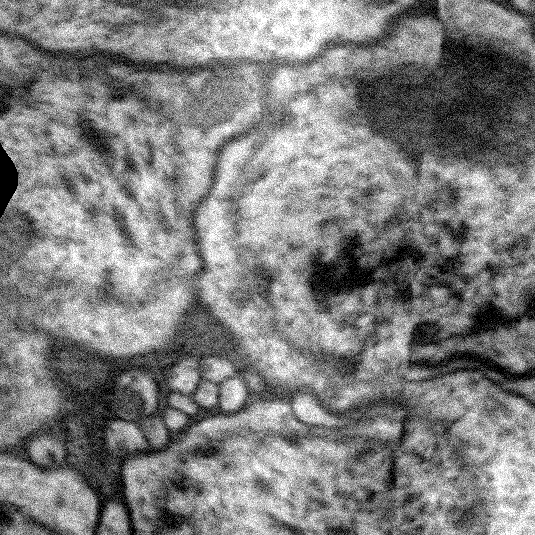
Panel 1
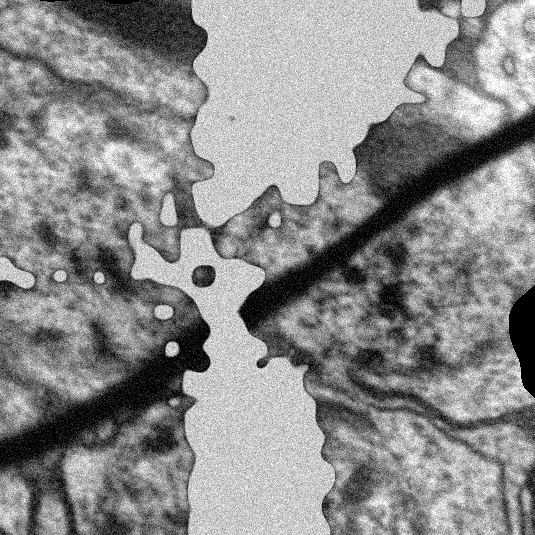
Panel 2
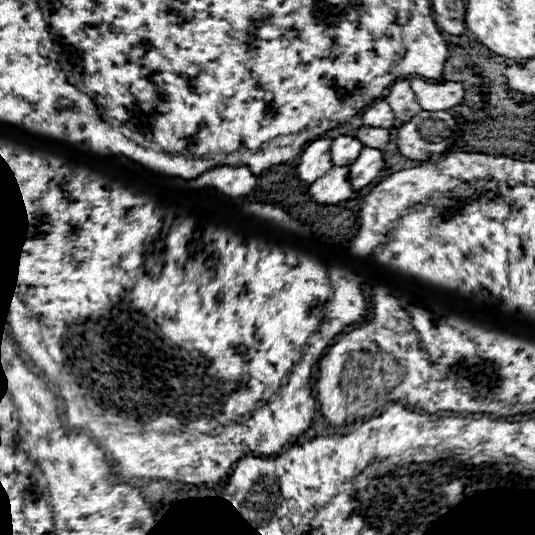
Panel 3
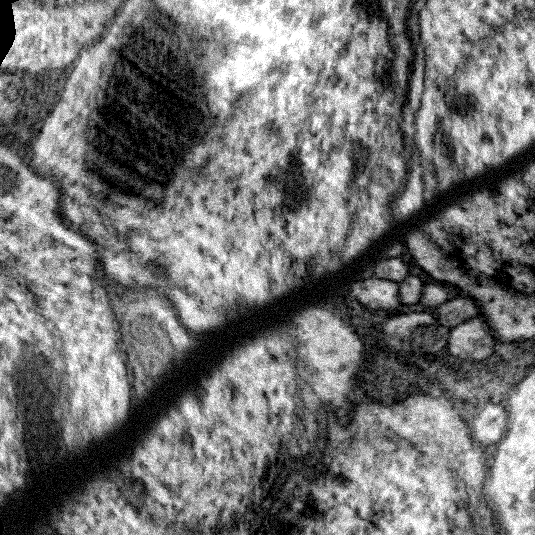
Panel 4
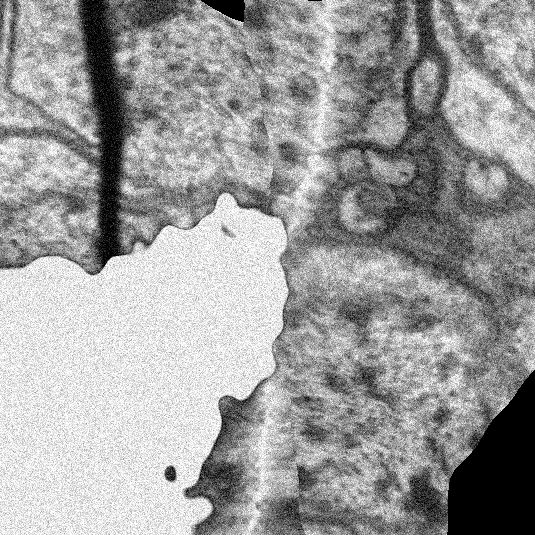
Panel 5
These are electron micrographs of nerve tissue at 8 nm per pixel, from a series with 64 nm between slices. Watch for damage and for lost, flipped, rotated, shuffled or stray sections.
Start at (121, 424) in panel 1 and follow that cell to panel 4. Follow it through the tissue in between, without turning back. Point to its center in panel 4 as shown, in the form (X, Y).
(472, 341)

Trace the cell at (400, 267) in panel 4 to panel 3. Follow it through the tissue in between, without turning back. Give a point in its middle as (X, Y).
(344, 151)

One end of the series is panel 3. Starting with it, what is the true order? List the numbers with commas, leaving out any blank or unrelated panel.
3, 5, 2, 1, 4

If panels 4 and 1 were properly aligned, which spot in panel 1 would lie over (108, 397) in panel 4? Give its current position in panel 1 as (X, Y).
(175, 43)

